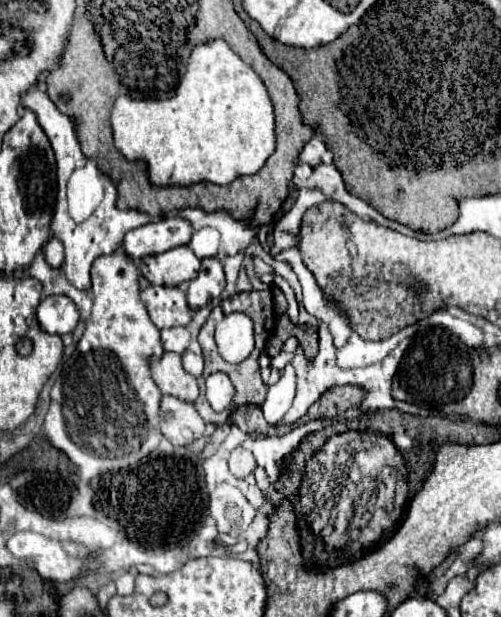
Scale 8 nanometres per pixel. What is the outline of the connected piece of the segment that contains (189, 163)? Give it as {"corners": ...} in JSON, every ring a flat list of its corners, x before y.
{"corners":[[209,39,191,49,187,69,173,95,165,99,119,95,111,117,117,149,129,161,143,159,149,167,149,179,155,185,191,185,199,181,229,185,241,175,257,173,275,151,275,115,267,89,261,77,223,39]]}

